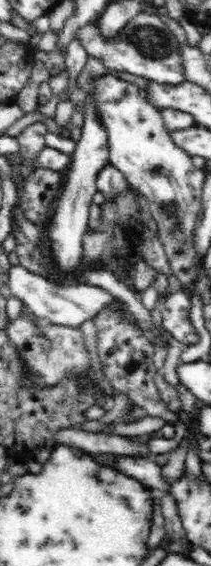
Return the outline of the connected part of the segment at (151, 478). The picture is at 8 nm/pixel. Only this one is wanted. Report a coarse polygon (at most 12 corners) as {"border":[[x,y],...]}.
{"border":[[118,456],[110,465],[156,494],[168,493],[163,467],[152,458]]}

